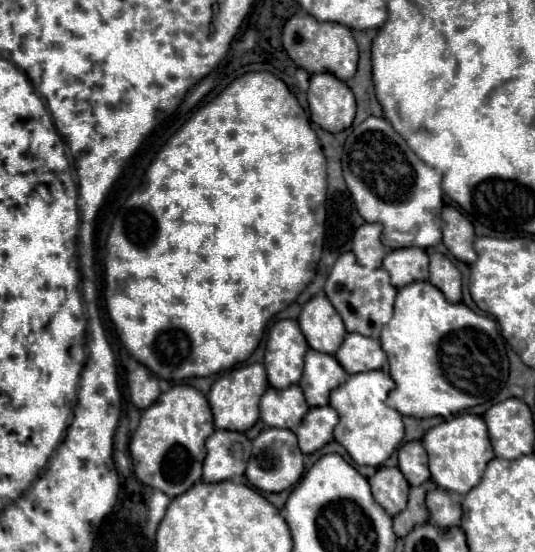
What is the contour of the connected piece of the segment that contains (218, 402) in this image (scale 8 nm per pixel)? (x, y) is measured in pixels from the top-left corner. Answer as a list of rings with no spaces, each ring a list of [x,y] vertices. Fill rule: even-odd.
[[[250,363],[242,365],[236,369],[230,369],[224,373],[210,389],[208,393],[208,403],[214,415],[214,425],[218,429],[232,429],[232,431],[248,431],[256,421],[258,421],[258,401],[268,389],[268,379],[264,373],[262,363]]]

